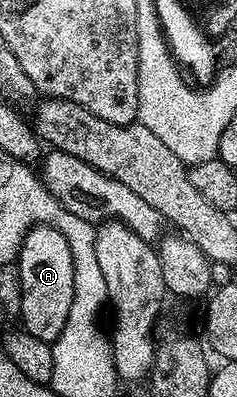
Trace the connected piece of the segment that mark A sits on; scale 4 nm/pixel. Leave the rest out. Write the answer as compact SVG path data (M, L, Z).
M38 226L31 233L32 238L26 239L21 245L19 253L19 271L21 274L21 314L19 317L24 331L30 332L35 338L50 342L60 341L61 333L65 331L67 322L67 310L71 310L73 301L73 263L71 262L71 250L67 246L65 237L59 234L59 230Z

